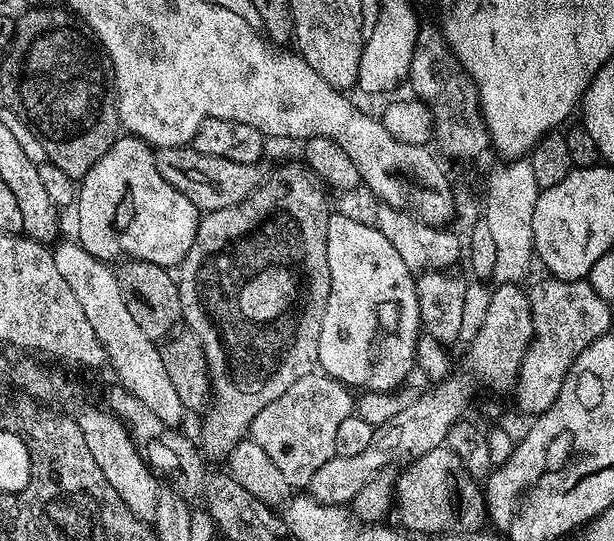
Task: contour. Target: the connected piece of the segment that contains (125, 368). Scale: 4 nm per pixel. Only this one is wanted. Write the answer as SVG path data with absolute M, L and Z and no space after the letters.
M59 239L52 248L56 270L68 282L68 290L80 302L80 307L84 310L84 318L88 318L88 326L96 334L100 346L106 351L106 358L109 367L114 367L114 372L118 375L117 383L123 388L127 388L160 422L181 425L184 409L180 402L180 394L176 394L176 386L172 386L168 378L168 370L164 370L164 358L162 349L128 314L128 306L122 297L122 291L118 285L118 277L115 269L107 261L98 260L84 246L78 243L77 239Z

